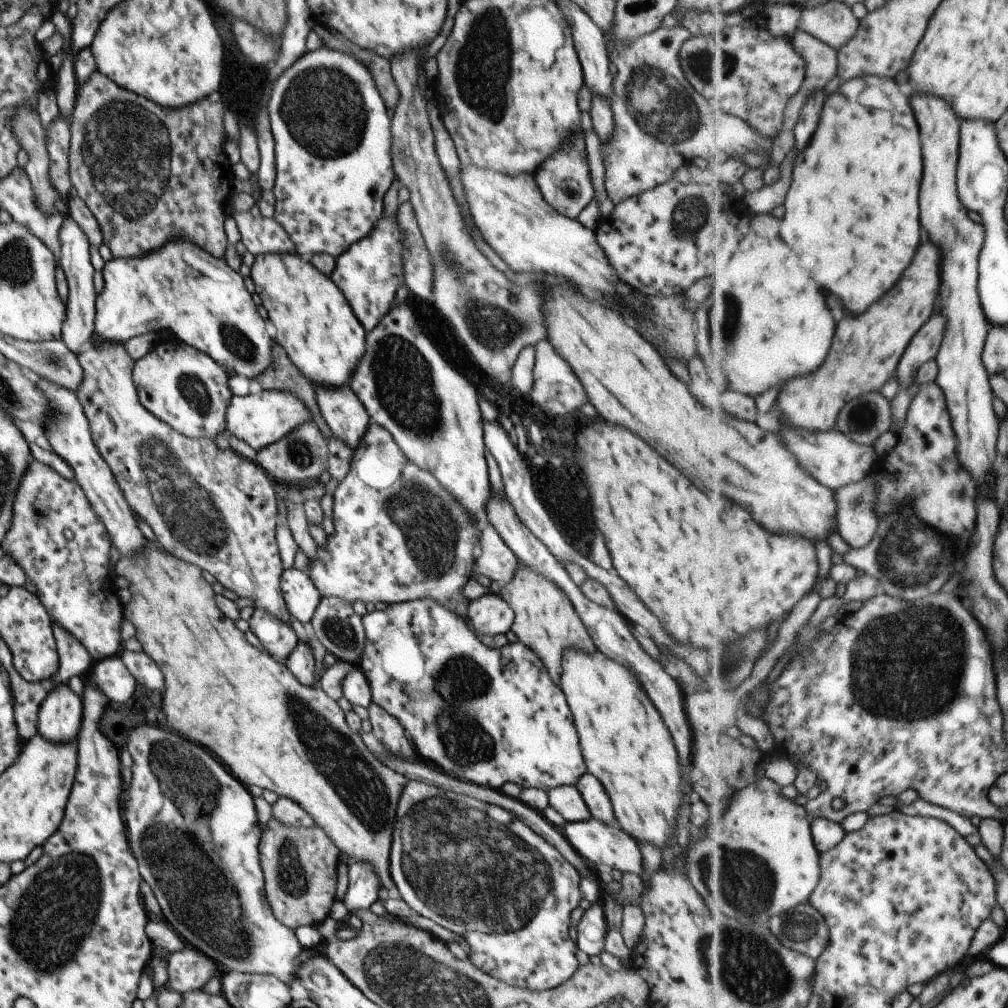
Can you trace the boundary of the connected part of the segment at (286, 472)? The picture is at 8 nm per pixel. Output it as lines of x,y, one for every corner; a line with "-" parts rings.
302,424
298,430
290,432
283,439
259,450
255,462
260,465
276,484
289,486
304,480
324,477
328,464
328,440
322,436
315,424

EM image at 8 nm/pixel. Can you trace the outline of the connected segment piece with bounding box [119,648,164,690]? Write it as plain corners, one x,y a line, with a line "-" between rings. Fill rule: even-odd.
123,648
119,657
138,684
143,684
150,690
162,690
164,688
164,674
160,672
158,664
146,656
146,652
128,651

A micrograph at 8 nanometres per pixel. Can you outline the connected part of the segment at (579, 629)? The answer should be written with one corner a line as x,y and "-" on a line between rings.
520,563
511,582
498,587
497,591
499,597
514,610
515,619
511,626
512,632
516,634
520,643
536,652
536,656
540,656
548,674
558,685
566,648
576,648
584,652
597,651
586,626
572,606
572,600
568,600
568,594
564,594
550,578
542,576
534,568

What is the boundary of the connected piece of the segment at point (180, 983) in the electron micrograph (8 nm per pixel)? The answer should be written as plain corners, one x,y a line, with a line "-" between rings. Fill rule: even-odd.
184,946
171,954
167,966
168,988
184,992
203,988
213,976
222,973
213,959
202,954
192,946

